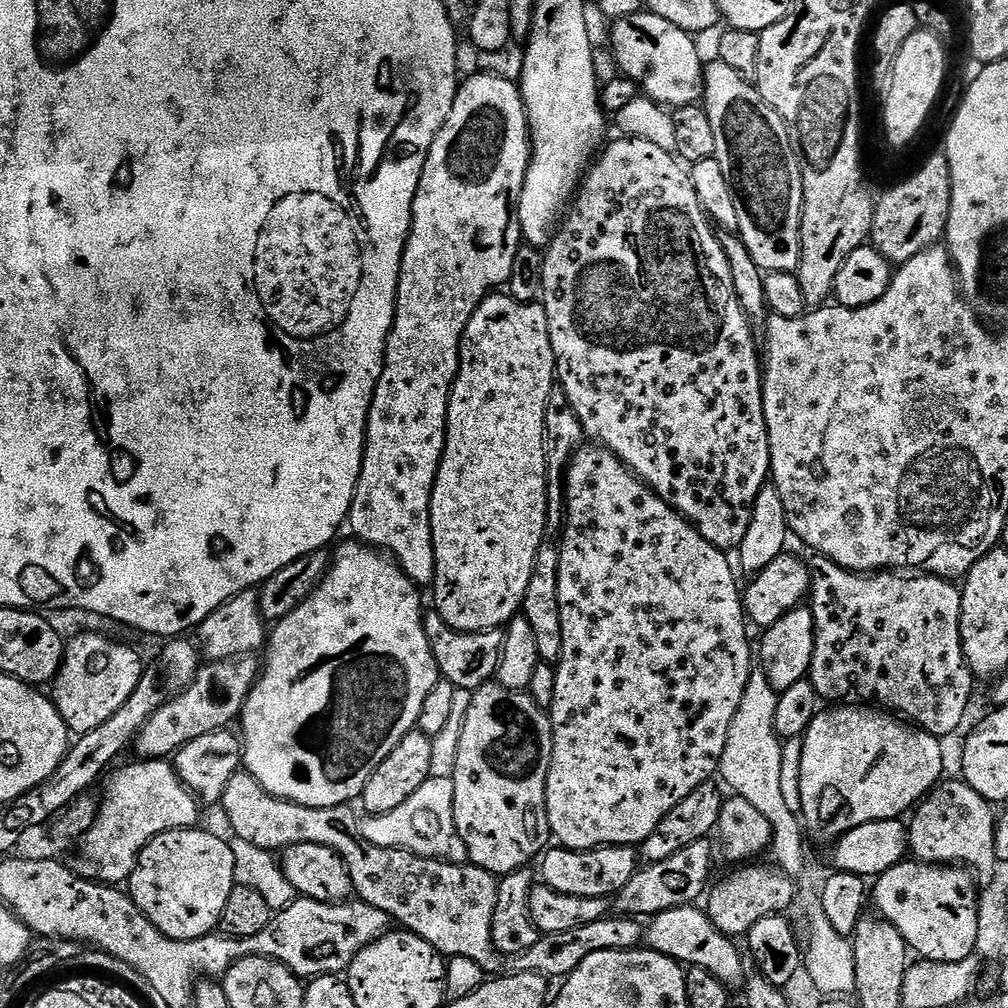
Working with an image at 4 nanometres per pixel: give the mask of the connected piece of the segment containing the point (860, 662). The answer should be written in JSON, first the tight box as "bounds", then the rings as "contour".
{"bounds":[808,555,974,738],"contour":[[[817,555],[816,561],[811,561],[811,593],[810,609],[813,614],[816,637],[814,638],[813,660],[808,670],[808,676],[812,681],[817,697],[821,701],[843,702],[848,706],[879,706],[905,721],[911,722],[915,727],[929,732],[931,736],[945,738],[951,732],[960,728],[964,715],[968,712],[968,703],[972,700],[972,683],[974,677],[968,671],[968,665],[964,663],[964,647],[960,637],[960,601],[961,589],[956,588],[951,579],[943,576],[929,576],[927,574],[897,574],[892,570],[885,570],[875,574],[861,574],[852,572],[848,568],[838,566],[833,560]]]}

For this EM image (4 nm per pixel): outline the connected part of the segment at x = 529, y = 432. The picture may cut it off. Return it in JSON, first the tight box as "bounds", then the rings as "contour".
{"bounds":[432,294,556,632],"contour":[[[510,294],[487,296],[478,306],[478,310],[474,310],[460,342],[460,369],[456,381],[452,384],[452,393],[448,395],[448,440],[444,443],[444,453],[432,491],[432,541],[436,551],[434,608],[445,624],[458,632],[489,632],[491,628],[503,629],[524,607],[526,585],[530,582],[530,574],[534,570],[534,554],[538,554],[538,546],[542,542],[542,534],[548,521],[548,467],[544,449],[544,419],[555,376],[556,359],[543,303],[523,304]]]}

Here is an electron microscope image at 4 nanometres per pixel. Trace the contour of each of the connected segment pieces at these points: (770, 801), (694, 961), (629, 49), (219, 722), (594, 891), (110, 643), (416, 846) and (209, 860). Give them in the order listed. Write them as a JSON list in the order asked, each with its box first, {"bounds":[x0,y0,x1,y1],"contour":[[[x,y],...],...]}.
[{"bounds":[718,666,856,998],"contour":[[[760,666],[753,667],[752,672],[748,676],[748,681],[746,682],[746,690],[742,694],[742,702],[738,702],[738,714],[734,714],[734,722],[730,722],[730,734],[726,738],[726,750],[722,750],[722,758],[720,759],[720,767],[718,769],[719,779],[724,779],[726,783],[729,784],[733,789],[731,790],[735,795],[740,796],[746,802],[750,802],[750,806],[755,806],[759,811],[765,815],[766,820],[770,822],[771,830],[772,830],[772,846],[770,849],[771,856],[773,855],[773,861],[775,865],[778,866],[785,874],[791,877],[795,883],[797,883],[796,889],[796,904],[798,908],[802,908],[804,912],[804,916],[806,918],[806,922],[810,929],[812,929],[812,938],[810,940],[810,946],[806,948],[806,951],[802,956],[802,964],[806,969],[806,976],[808,972],[808,980],[813,984],[814,987],[817,988],[821,993],[819,994],[824,998],[840,998],[845,994],[852,994],[856,991],[856,967],[854,966],[854,950],[852,949],[851,939],[845,938],[842,934],[839,934],[838,930],[835,930],[834,926],[830,923],[830,918],[826,915],[826,910],[823,909],[822,898],[820,894],[820,888],[813,886],[810,882],[809,878],[805,876],[806,874],[806,850],[804,848],[804,840],[806,841],[806,834],[804,831],[803,823],[799,818],[799,815],[792,812],[789,807],[786,806],[785,798],[783,798],[781,791],[781,769],[782,769],[782,754],[783,754],[783,743],[779,736],[776,735],[776,727],[774,726],[774,710],[778,710],[778,702],[780,701],[780,697],[776,692],[774,686],[770,684],[768,678],[766,678],[766,674],[763,672]]]},{"bounds":[646,904,745,990],"contour":[[[687,904],[651,917],[646,924],[646,944],[658,954],[674,958],[681,966],[710,970],[730,990],[745,983],[744,960],[736,949],[737,941],[718,930],[703,907]]]},{"bounds":[611,10,705,110],"contour":[[[642,10],[638,14],[630,14],[630,18],[622,18],[611,25],[612,28],[612,52],[616,55],[616,64],[621,68],[623,75],[629,80],[640,85],[643,95],[650,100],[655,100],[661,106],[667,106],[675,110],[695,104],[704,95],[704,69],[705,61],[700,61],[700,52],[689,33],[683,32],[674,22],[666,22],[653,12]]]},{"bounds":[134,655,261,760],"contour":[[[255,655],[235,656],[229,660],[213,660],[205,663],[196,674],[196,680],[178,698],[166,702],[142,726],[134,741],[134,752],[142,760],[163,760],[171,757],[186,742],[200,738],[202,734],[218,732],[239,721],[246,698],[256,679],[260,677],[261,661]]]},{"bounds":[539,844,638,898],"contour":[[[626,844],[591,848],[585,852],[552,846],[543,853],[539,864],[539,879],[546,886],[558,890],[558,894],[578,894],[578,898],[612,898],[638,871],[638,852],[635,847]]]},{"bounds":[50,630,145,736],"contour":[[[84,630],[81,636],[76,636],[73,640],[69,639],[65,643],[64,661],[56,679],[50,685],[52,703],[56,705],[58,714],[62,714],[69,733],[76,736],[85,736],[90,730],[102,726],[102,722],[106,722],[106,718],[110,718],[110,714],[117,712],[122,702],[126,702],[126,698],[134,694],[134,686],[138,686],[144,673],[145,661],[140,660],[139,654],[134,649],[127,648],[126,645],[119,644],[116,640],[107,640],[106,637],[99,636],[100,634],[96,630]]]},{"bounds":[359,778,469,864],"contour":[[[430,778],[397,806],[390,814],[365,815],[359,821],[360,833],[366,842],[383,848],[400,848],[431,860],[445,860],[451,864],[469,863],[466,842],[454,826],[454,782],[452,778]]]},{"bounds":[126,827,235,940],"contour":[[[203,827],[179,828],[173,832],[163,832],[154,838],[140,852],[132,876],[126,882],[132,900],[142,910],[142,914],[155,926],[156,931],[172,940],[197,940],[211,936],[220,928],[222,910],[230,890],[235,888],[235,858],[231,843],[212,832],[203,832]]]}]

